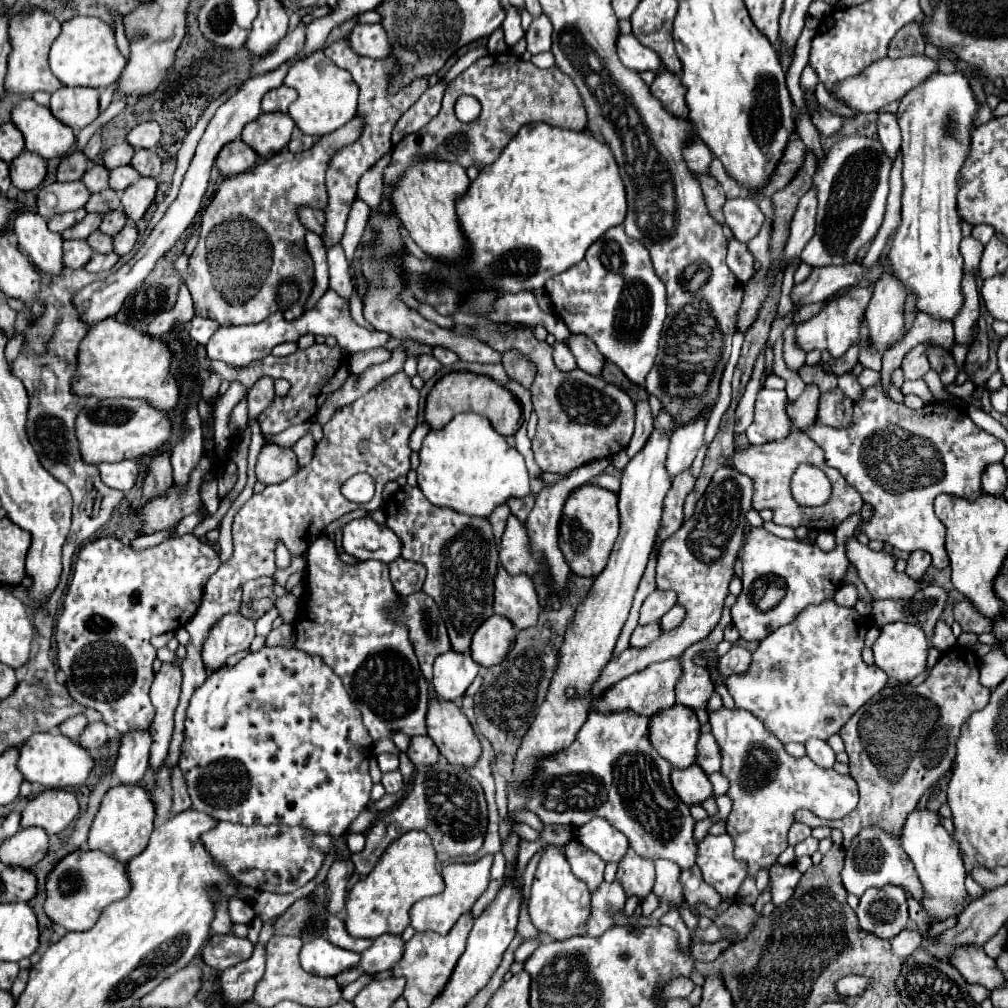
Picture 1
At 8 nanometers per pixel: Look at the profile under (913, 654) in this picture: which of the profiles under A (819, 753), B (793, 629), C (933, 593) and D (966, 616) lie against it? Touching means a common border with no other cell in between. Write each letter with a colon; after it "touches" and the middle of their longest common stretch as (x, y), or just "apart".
A: apart
B: touches (881, 669)
C: touches (909, 623)
D: apart

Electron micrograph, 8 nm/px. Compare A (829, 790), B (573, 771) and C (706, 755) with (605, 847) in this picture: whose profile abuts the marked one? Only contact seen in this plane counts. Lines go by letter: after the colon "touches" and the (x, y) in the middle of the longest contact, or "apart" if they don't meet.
A: apart
B: touches (610, 824)
C: apart

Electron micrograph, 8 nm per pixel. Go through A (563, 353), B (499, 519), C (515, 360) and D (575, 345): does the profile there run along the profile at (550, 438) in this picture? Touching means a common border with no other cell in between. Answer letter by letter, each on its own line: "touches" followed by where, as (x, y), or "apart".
A: touches (557, 366)
B: apart
C: touches (525, 359)
D: touches (589, 372)

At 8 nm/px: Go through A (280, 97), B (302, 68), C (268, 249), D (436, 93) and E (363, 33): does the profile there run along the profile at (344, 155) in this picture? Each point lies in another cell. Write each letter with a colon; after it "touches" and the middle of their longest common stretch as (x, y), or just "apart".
A: apart
B: touches (349, 73)
C: touches (331, 158)
D: touches (404, 113)
E: touches (365, 55)

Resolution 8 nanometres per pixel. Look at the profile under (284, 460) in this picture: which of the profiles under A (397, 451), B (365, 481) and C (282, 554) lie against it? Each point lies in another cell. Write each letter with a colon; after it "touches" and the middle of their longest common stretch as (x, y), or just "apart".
A: touches (283, 481)
B: apart
C: apart

